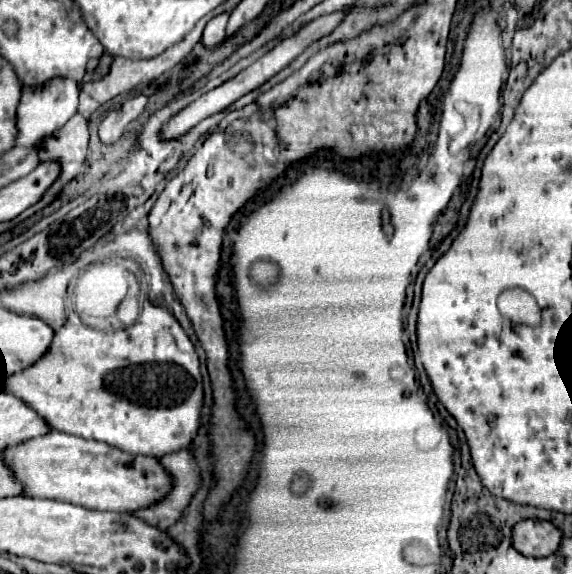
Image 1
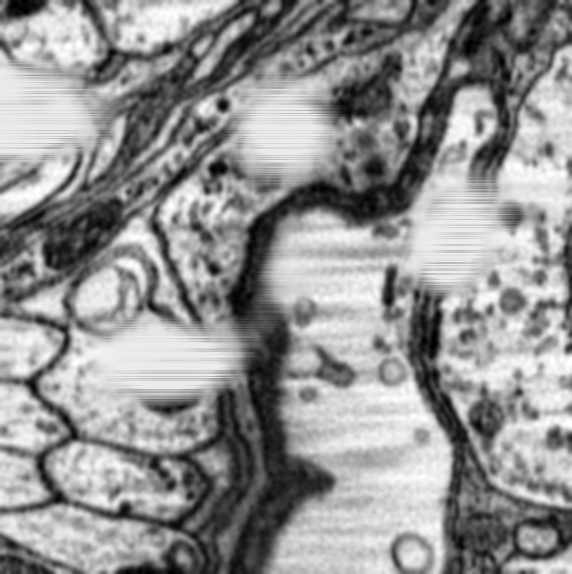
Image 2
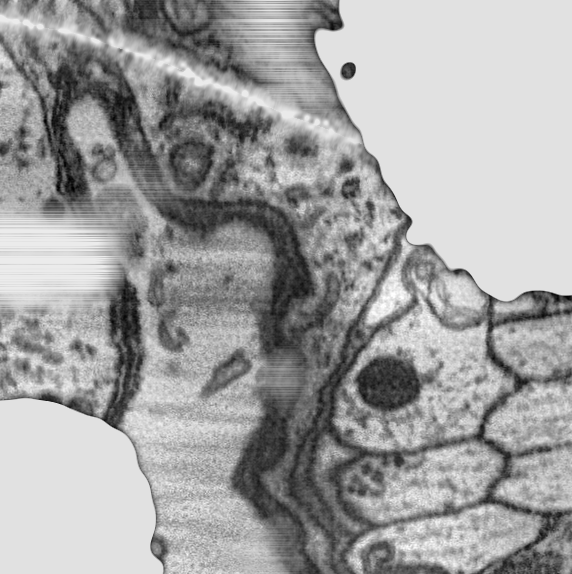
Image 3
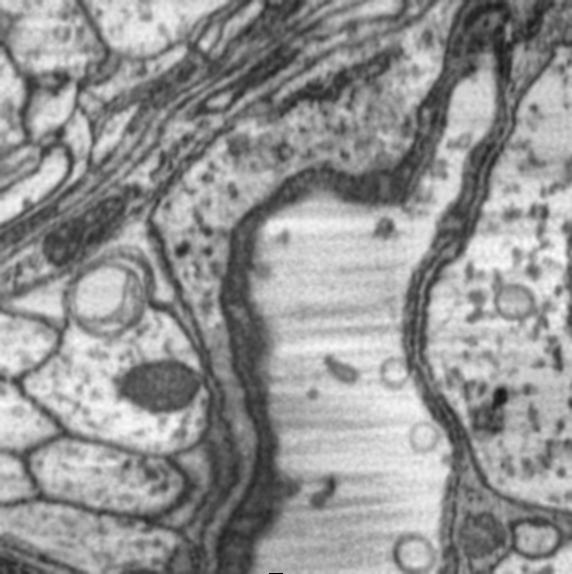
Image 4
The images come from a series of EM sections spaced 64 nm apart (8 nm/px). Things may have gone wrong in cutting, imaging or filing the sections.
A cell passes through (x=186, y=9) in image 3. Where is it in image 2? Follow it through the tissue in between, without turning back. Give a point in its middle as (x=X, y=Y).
(x=390, y=8)

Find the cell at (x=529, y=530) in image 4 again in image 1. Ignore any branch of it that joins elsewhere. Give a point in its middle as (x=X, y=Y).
(x=533, y=538)

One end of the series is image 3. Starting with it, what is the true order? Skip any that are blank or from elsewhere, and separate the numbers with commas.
3, 2, 4, 1

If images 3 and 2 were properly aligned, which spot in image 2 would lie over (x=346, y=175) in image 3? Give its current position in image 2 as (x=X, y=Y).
(x=216, y=179)

